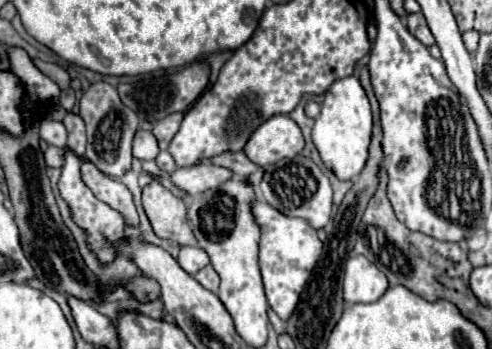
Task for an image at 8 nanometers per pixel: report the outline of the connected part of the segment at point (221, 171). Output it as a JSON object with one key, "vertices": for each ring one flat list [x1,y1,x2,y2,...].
{"vertices":[[200,163,200,165,192,165,192,167,182,167,182,169,176,169,170,175,172,183,180,191,184,191,188,195,200,195,206,189,212,189,212,187,224,183,230,177,232,177,232,173,228,169,212,165,212,163]]}

